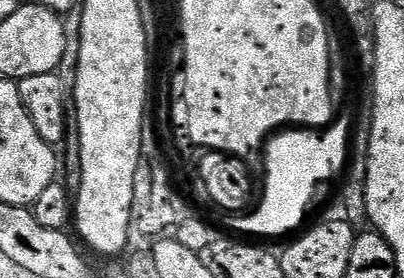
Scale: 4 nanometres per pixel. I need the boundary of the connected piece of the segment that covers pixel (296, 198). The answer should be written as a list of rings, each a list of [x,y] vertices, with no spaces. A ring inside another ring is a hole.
[[[349,122],[343,127],[334,127],[330,135],[316,137],[316,135],[286,135],[286,139],[270,139],[266,147],[266,171],[262,171],[262,183],[258,183],[258,191],[262,191],[262,211],[257,211],[254,219],[242,219],[238,223],[238,233],[250,235],[286,235],[289,231],[297,232],[306,219],[306,210],[314,199],[321,183],[326,183],[342,166],[348,163],[348,144],[352,139],[352,127]]]

